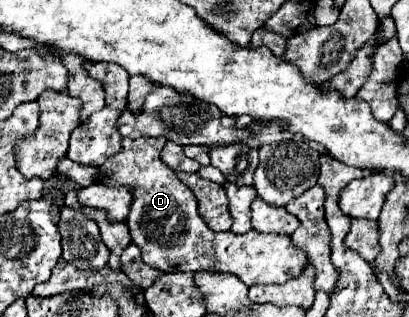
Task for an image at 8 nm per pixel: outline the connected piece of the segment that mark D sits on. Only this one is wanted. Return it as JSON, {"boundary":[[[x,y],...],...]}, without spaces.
{"boundary":[[[140,137],[140,139],[122,139],[122,151],[106,159],[102,167],[98,167],[98,181],[104,185],[128,185],[134,193],[134,203],[130,207],[130,215],[126,219],[132,235],[132,243],[136,243],[142,251],[144,263],[150,267],[162,269],[166,273],[174,271],[224,271],[232,273],[238,279],[242,279],[248,287],[258,285],[258,283],[284,283],[292,277],[298,277],[308,263],[304,253],[300,253],[288,235],[280,233],[258,233],[258,231],[248,231],[244,235],[236,235],[232,231],[226,233],[214,233],[206,221],[202,219],[198,211],[198,201],[194,193],[180,181],[176,179],[176,173],[168,169],[162,159],[160,151],[164,147],[166,139],[150,139],[150,137]]]}

